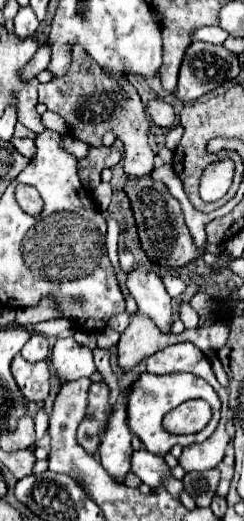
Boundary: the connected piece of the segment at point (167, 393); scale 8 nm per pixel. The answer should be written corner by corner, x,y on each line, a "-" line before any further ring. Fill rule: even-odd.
141,373
137,377
137,381
131,385
129,393
127,393
127,425
131,429
133,435
137,435
141,439
141,443
145,445
147,451
155,453
155,455
165,455
173,445
181,445
181,447
187,447
191,443
197,443
197,441
203,441
205,437
209,437
213,433
213,429
217,427
219,423
219,409
221,409
221,403
219,403
219,397
217,393
213,391
213,387
209,387
201,377
197,375
191,375
191,373
169,373
169,375
153,375
153,373
-
201,395
211,395
211,423
205,425
205,429
201,429
199,433
191,433
191,435
173,435
169,431
163,429
163,417
165,413
169,413
171,409
179,407
181,403
189,401
189,399
195,399
195,397
201,397

